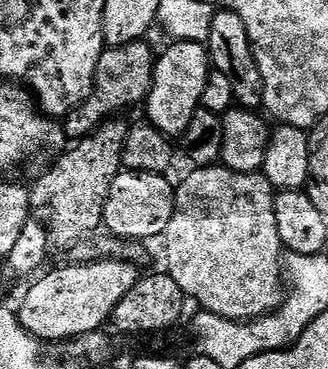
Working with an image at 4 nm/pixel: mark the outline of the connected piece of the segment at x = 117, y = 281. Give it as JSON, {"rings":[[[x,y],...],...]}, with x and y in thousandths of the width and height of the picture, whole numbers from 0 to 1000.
{"rings":[[[299,702],[290,713],[223,710],[220,724],[171,724],[149,745],[125,743],[110,770],[73,799],[73,824],[55,832],[61,875],[125,924],[143,919],[195,919],[216,924],[244,916],[247,908],[268,908],[280,897],[299,897],[332,873],[348,848],[348,827],[409,783],[409,772],[427,759],[430,726],[415,724],[412,710],[384,702]]]}

